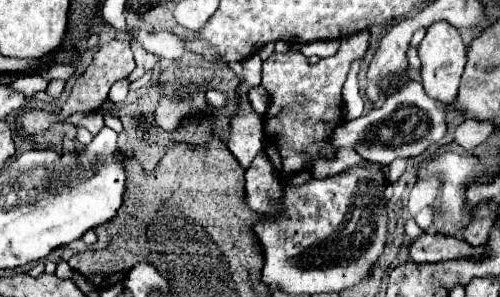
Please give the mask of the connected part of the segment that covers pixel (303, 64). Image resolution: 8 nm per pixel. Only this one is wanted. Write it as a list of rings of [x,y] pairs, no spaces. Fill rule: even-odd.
[[[368,31],[354,33],[352,37],[342,39],[342,47],[336,55],[320,59],[318,63],[308,63],[308,59],[300,51],[286,51],[286,53],[272,53],[262,63],[262,87],[266,89],[270,97],[268,111],[264,113],[264,153],[272,165],[272,175],[276,181],[286,183],[294,175],[308,171],[312,163],[320,159],[334,159],[338,153],[338,147],[330,143],[330,137],[336,127],[340,127],[344,119],[344,101],[342,101],[342,87],[350,69],[352,59],[362,57],[366,53],[368,45]]]

